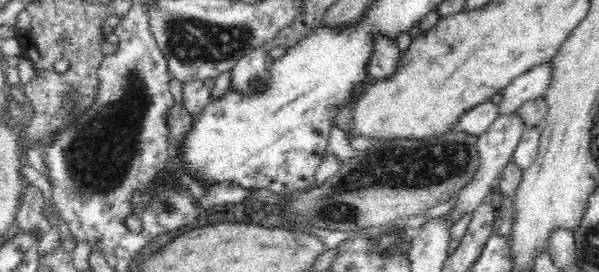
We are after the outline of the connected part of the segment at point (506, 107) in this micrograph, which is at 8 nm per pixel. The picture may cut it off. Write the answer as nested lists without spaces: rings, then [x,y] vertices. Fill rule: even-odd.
[[[546,62],[515,77],[501,92],[503,100],[498,105],[498,115],[514,114],[527,101],[543,96],[550,84],[553,69]]]

